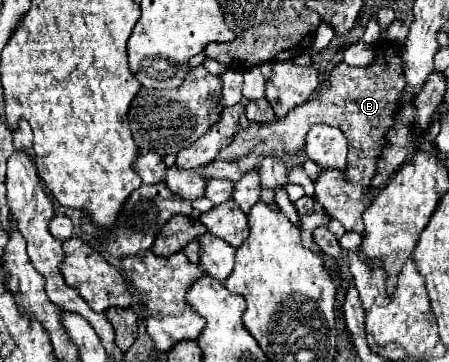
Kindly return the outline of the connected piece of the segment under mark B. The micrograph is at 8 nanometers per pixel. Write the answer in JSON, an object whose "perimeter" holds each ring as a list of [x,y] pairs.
{"perimeter":[[[391,42],[377,44],[377,58],[367,68],[349,66],[345,62],[333,68],[329,78],[329,88],[319,94],[319,98],[309,100],[307,104],[293,108],[287,118],[277,120],[275,124],[251,124],[247,130],[237,132],[233,144],[219,152],[215,164],[207,164],[207,168],[199,168],[199,172],[211,180],[221,178],[229,182],[239,182],[239,178],[251,170],[259,170],[259,162],[265,156],[295,156],[305,148],[305,136],[313,124],[329,124],[343,130],[349,142],[349,166],[347,178],[353,184],[371,184],[375,178],[377,160],[381,156],[385,144],[385,132],[391,128],[399,114],[399,96],[405,88],[403,80],[403,64],[397,54],[397,48]]]}

